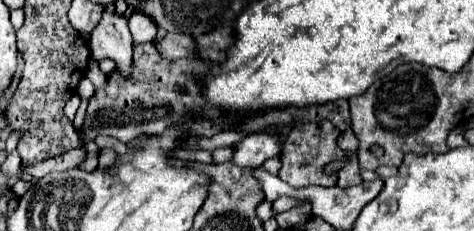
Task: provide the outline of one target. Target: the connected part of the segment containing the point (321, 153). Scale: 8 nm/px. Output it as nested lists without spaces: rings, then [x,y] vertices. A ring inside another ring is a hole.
[[[322,122],[322,124],[306,124],[306,126],[298,126],[294,128],[288,138],[286,138],[286,146],[280,154],[282,160],[282,168],[278,172],[280,180],[288,182],[294,188],[302,188],[302,186],[310,186],[310,184],[318,184],[318,186],[334,186],[336,184],[336,174],[328,176],[324,174],[324,166],[332,160],[340,160],[344,158],[344,152],[336,146],[336,138],[340,136],[340,132],[330,124],[330,122]]]

